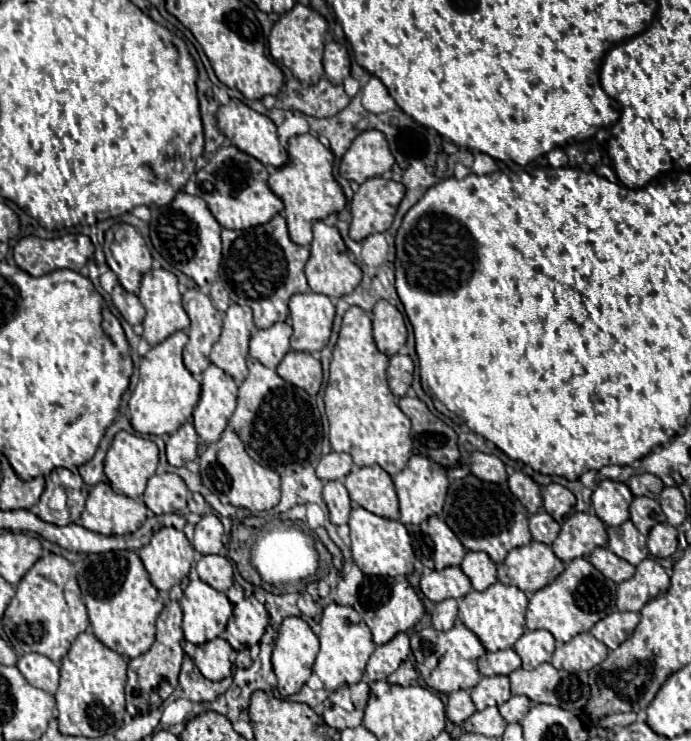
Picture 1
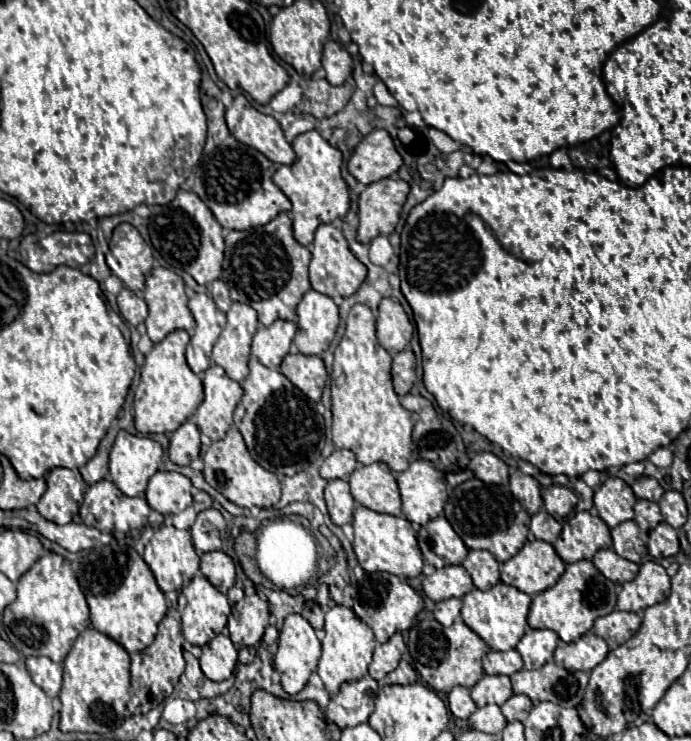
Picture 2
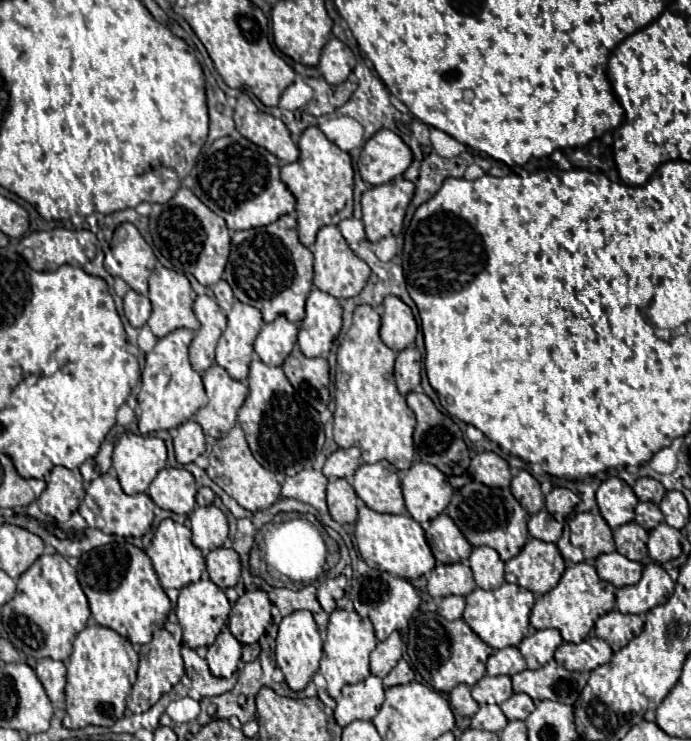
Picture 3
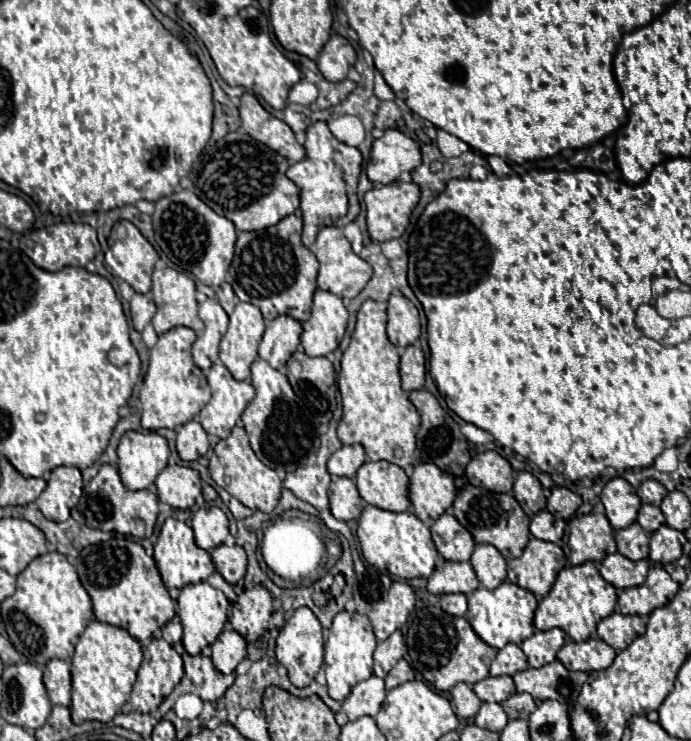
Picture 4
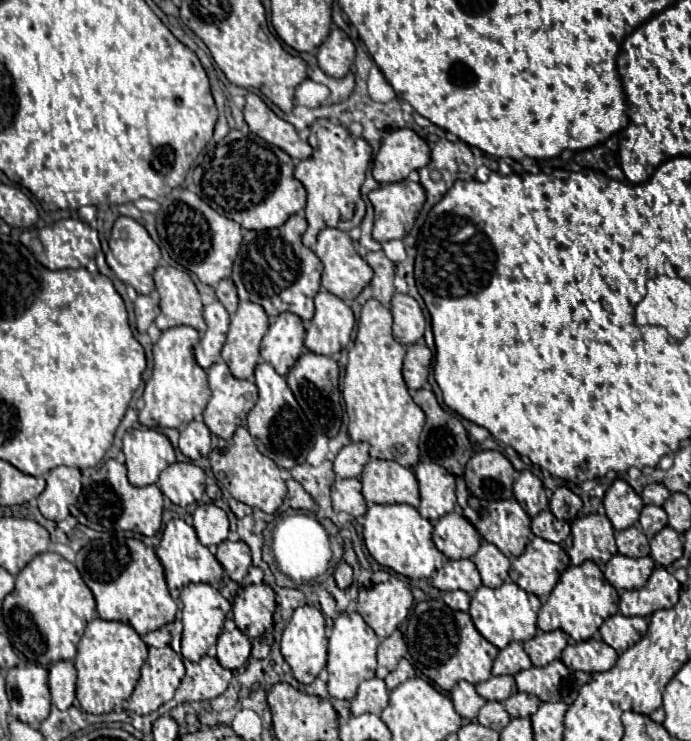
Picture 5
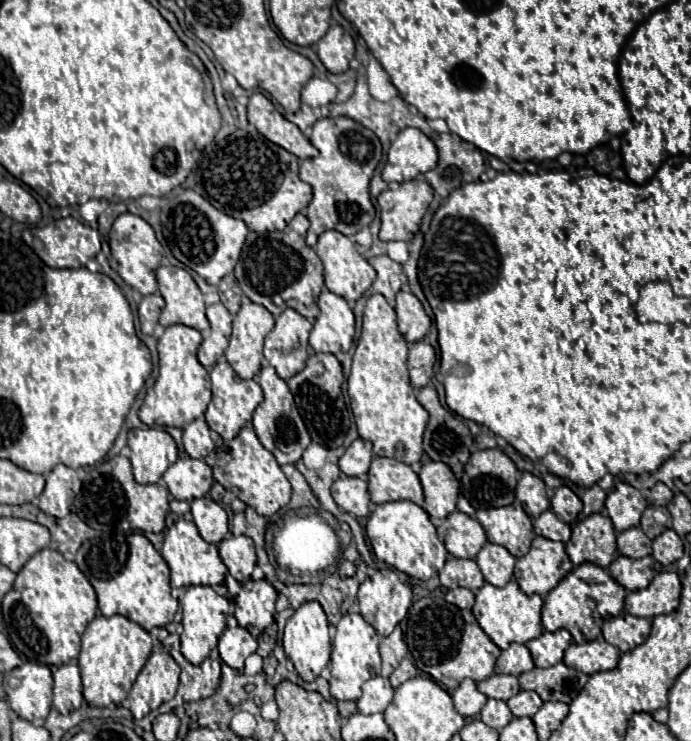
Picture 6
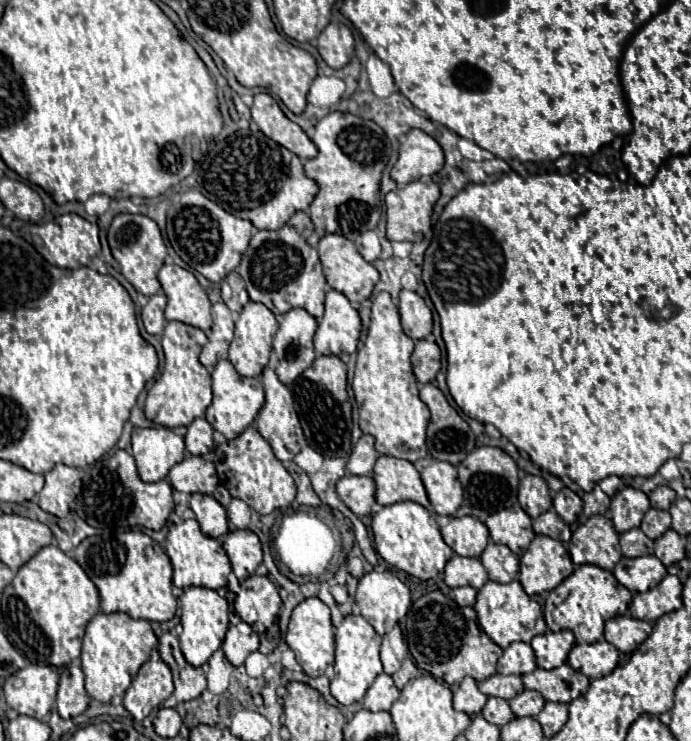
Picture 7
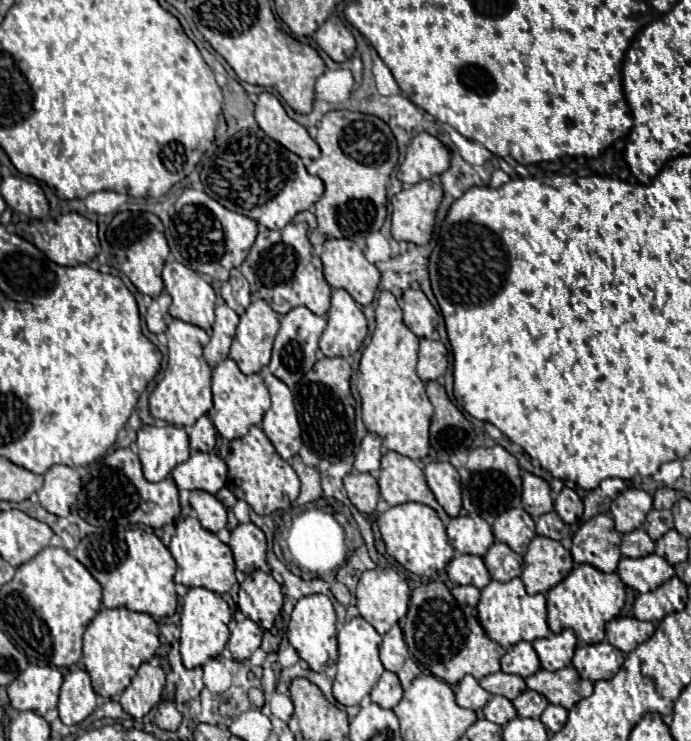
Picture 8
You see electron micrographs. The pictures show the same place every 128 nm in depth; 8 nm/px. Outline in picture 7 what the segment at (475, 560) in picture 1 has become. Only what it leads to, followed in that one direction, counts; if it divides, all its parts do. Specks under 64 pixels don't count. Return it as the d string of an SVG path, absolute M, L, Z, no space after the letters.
M490 542L490 544L486 546L486 550L484 550L482 556L480 556L480 562L484 564L484 568L486 568L490 580L500 582L500 584L506 584L506 582L512 582L512 580L514 580L514 576L504 570L504 558L510 556L510 554L512 554L512 552L510 552L508 546L494 544L494 542Z

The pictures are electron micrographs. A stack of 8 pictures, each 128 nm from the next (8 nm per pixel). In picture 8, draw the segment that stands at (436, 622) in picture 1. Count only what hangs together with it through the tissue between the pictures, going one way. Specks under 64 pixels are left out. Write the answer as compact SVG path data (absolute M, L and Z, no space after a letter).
M454 586L452 588L452 596L460 602L460 604L468 604L468 606L476 606L478 598L480 598L480 590L476 586Z

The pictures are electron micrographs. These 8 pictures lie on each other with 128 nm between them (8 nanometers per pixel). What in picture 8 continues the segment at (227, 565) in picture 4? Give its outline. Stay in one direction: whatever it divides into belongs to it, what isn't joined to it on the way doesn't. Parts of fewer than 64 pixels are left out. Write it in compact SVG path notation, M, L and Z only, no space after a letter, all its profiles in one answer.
M238 524L232 530L232 538L228 542L236 568L244 574L252 574L254 570L266 568L266 538L264 532L250 524Z

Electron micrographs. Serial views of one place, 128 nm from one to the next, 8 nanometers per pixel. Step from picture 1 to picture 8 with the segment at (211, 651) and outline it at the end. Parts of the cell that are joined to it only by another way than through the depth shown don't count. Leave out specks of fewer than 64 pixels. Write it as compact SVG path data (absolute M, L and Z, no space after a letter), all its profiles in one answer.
M242 620L232 624L232 634L228 640L228 650L232 652L234 660L248 660L254 650L260 648L262 630L252 620Z

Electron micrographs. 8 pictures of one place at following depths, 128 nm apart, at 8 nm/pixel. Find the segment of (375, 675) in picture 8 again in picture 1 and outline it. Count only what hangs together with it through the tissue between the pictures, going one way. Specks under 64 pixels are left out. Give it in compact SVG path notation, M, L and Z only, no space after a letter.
M332 602L324 608L320 626L322 626L322 632L318 636L320 652L316 656L312 672L324 682L324 688L332 690L332 692L344 684L360 682L360 678L364 674L364 666L376 648L376 644L372 642L372 634L368 630L368 626L364 624L362 616L350 606L340 606L340 604Z

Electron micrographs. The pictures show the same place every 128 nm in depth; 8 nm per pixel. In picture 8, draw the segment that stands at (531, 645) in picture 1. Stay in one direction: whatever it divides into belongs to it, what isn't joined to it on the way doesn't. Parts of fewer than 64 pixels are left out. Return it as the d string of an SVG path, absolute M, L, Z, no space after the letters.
M572 630L560 634L550 634L532 642L544 670L560 670L572 664L572 654L576 648L576 636Z

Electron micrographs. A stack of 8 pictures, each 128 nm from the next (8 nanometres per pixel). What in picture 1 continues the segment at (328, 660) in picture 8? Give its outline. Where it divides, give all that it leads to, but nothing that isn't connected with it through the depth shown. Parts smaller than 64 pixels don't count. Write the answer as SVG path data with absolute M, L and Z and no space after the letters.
M296 616L286 618L278 630L278 638L274 642L274 652L272 652L272 666L278 678L278 692L284 698L296 694L306 684L306 680L312 674L312 664L316 654L318 654L318 638L310 630L310 626L302 618Z

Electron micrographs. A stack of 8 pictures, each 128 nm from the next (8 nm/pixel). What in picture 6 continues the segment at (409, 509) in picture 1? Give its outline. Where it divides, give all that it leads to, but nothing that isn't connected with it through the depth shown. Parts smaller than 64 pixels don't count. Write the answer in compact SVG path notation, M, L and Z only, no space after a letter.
M426 461L418 474L424 488L424 510L430 518L444 520L456 510L458 480L444 462Z

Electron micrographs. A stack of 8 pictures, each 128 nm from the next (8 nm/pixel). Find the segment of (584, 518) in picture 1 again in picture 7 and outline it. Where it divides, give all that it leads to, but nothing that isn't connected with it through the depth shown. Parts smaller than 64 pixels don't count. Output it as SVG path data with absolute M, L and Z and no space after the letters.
M590 516L578 530L572 534L568 552L576 566L596 564L604 570L612 570L614 564L622 558L618 546L618 532L606 516Z

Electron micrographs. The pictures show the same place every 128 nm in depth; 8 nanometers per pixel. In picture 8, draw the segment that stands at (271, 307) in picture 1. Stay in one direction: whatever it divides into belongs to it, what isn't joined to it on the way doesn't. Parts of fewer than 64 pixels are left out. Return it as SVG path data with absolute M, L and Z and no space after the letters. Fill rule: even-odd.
M306 210L299 212L290 224L280 230L260 228L248 258L240 266L240 272L250 282L252 296L266 300L278 314L286 314L296 306L306 306L324 318L330 308L330 286L322 274L320 256L314 252L308 240L308 230L316 226L315 215ZM284 270L288 270L288 274Z

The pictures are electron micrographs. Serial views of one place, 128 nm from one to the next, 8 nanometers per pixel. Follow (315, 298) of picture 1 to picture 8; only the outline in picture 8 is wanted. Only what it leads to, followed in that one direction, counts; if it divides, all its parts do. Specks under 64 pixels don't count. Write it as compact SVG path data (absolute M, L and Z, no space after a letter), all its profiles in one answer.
M332 290L328 324L320 336L324 356L352 356L368 334L368 322L346 290Z

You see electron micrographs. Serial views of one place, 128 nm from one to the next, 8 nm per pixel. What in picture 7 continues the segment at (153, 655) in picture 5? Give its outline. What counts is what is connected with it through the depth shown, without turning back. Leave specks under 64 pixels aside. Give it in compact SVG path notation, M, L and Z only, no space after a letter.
M154 654L136 674L124 696L124 708L134 720L144 720L152 708L160 706L174 692L172 672L168 664Z

